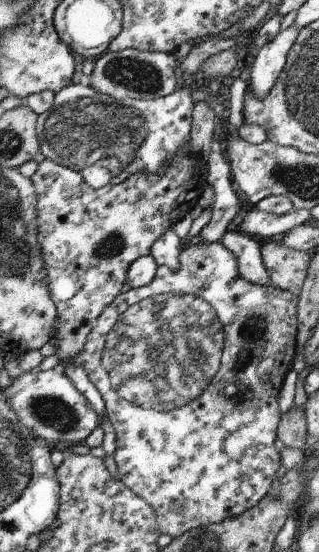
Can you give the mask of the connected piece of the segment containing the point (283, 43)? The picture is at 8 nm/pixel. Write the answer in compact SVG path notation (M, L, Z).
M292 25L279 31L275 35L275 39L265 43L259 49L257 57L251 60L253 67L247 73L246 81L248 88L253 91L253 95L257 99L265 99L271 93L271 89L275 87L299 31L300 29Z

